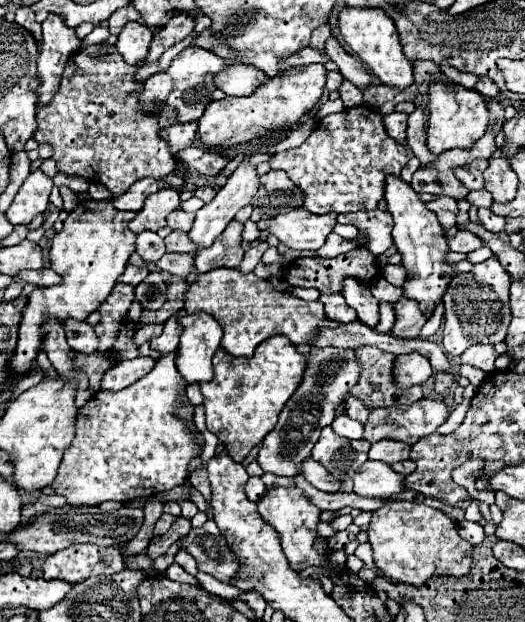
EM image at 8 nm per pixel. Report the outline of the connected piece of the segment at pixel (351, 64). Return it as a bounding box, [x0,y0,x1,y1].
[324,36,372,88]

